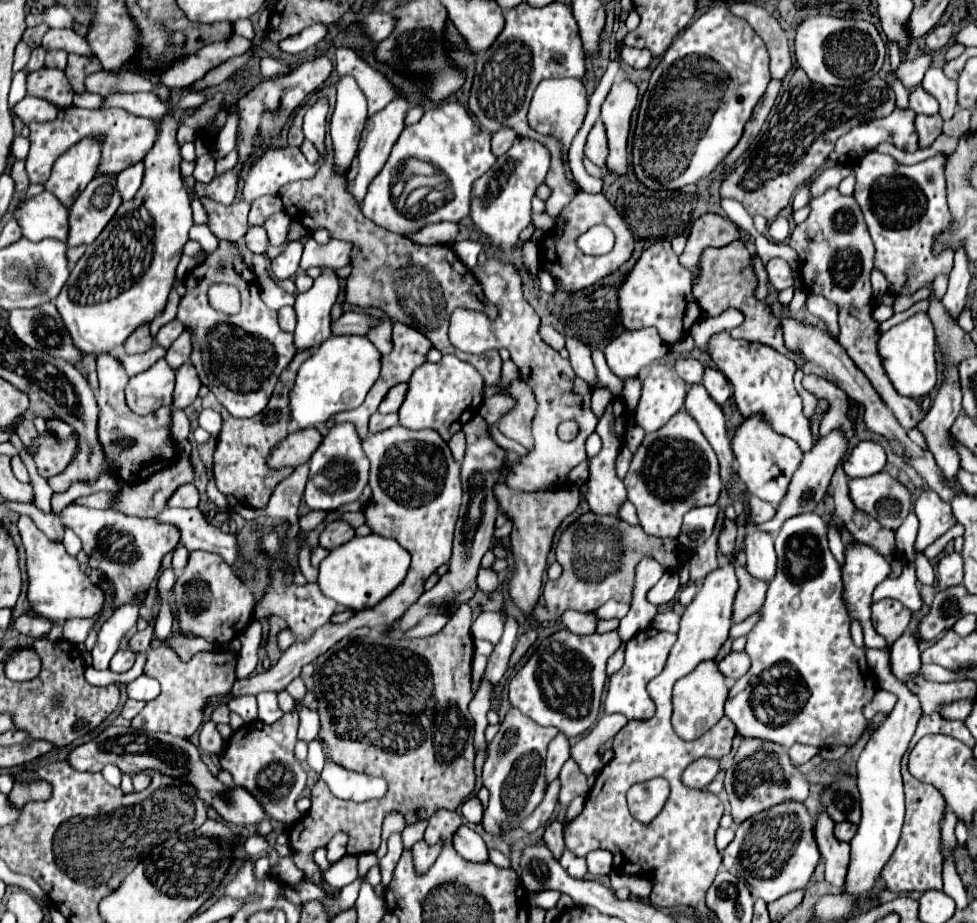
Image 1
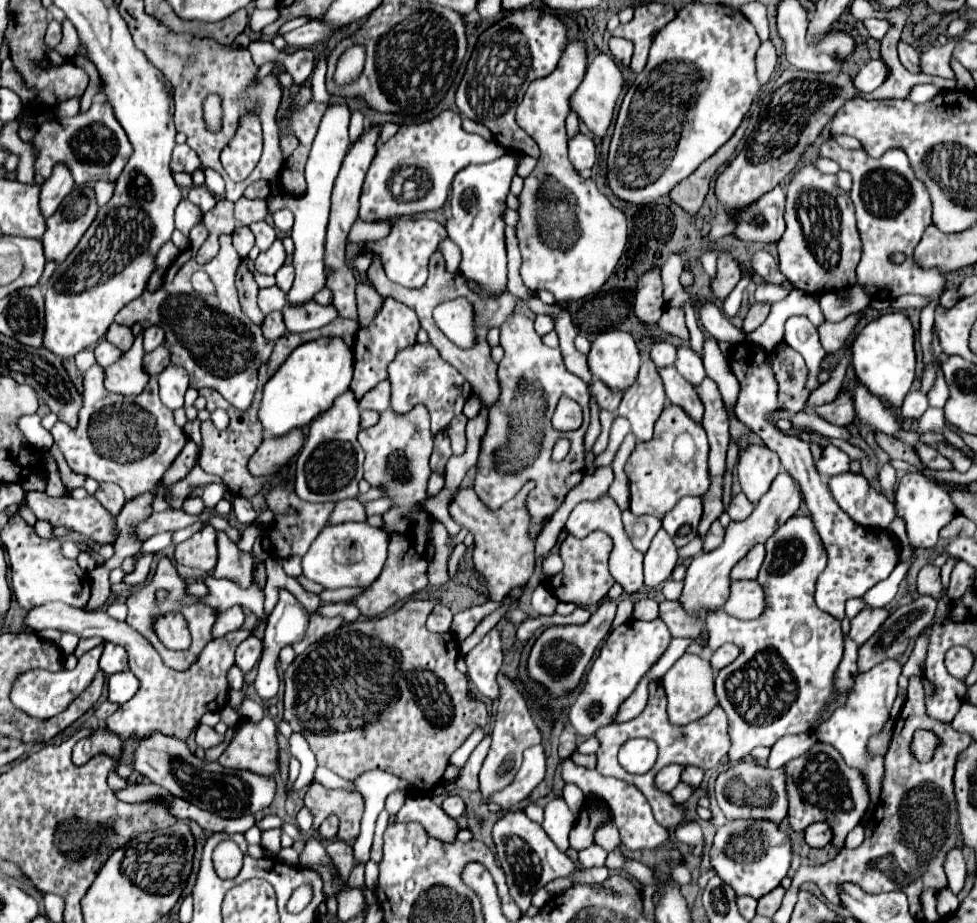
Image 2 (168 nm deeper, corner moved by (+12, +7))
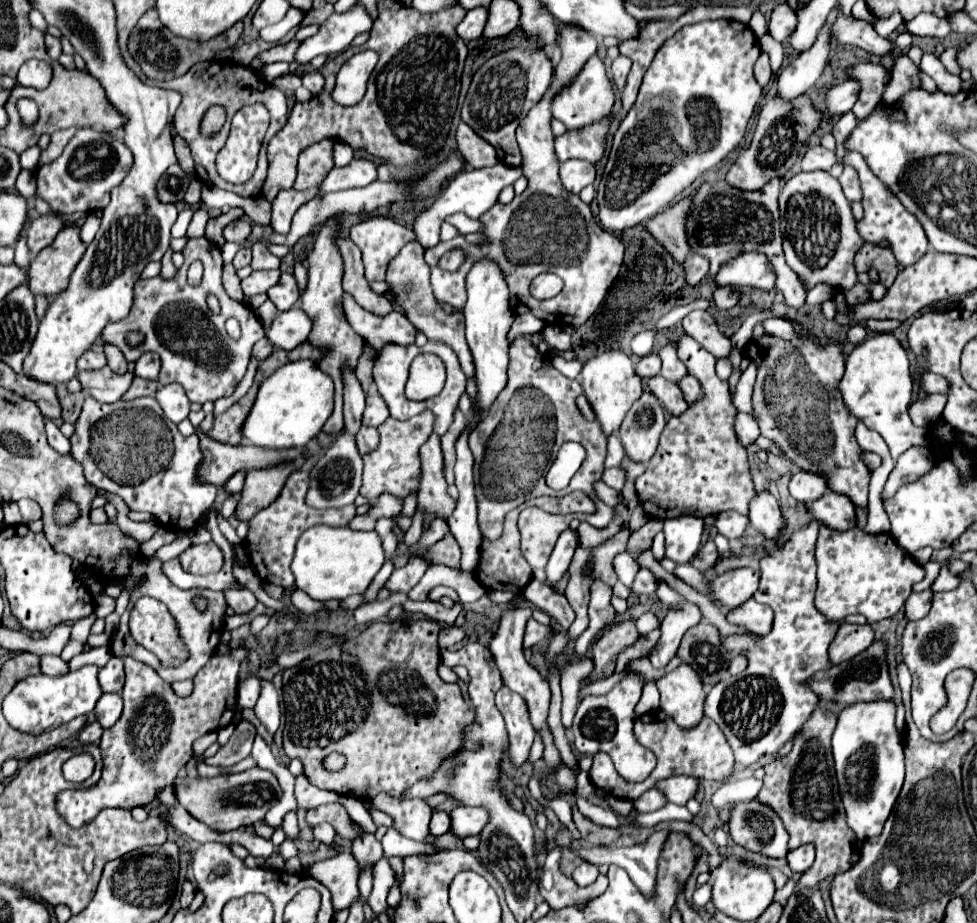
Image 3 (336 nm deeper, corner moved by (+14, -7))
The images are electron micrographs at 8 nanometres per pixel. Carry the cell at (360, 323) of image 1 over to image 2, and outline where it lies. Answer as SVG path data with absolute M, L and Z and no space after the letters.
M308 302L304 306L290 306L286 304L284 322L290 332L308 332L318 330L338 318L338 310L330 306L322 306L318 302Z

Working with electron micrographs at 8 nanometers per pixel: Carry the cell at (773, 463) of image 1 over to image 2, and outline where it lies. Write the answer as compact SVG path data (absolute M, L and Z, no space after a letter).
M746 444L740 448L736 474L740 478L742 492L752 504L758 504L762 494L770 488L772 478L782 470L778 454L760 444Z

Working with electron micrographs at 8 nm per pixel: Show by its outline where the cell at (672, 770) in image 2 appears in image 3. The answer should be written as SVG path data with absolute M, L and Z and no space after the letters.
M652 788L652 790L644 792L640 798L636 798L632 804L634 804L636 812L654 812L666 804L666 798L662 796L662 792Z

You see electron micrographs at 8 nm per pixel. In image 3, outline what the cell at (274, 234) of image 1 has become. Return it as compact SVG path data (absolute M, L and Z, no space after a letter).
M256 242L252 246L252 270L272 270L280 268L280 258L268 252L268 246L262 242Z

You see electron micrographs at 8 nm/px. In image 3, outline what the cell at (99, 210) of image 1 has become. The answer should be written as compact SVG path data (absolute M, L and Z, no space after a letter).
M66 226L54 240L54 244L50 244L48 248L44 248L36 260L28 266L28 288L34 296L42 294L46 298L54 298L58 294L62 294L68 288L70 282L70 274L74 272L76 264L80 262L80 258L84 256L86 244L80 240L80 230L74 226Z

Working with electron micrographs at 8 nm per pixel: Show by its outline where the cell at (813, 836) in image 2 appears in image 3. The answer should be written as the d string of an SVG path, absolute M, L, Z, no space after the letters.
M806 844L806 846L800 846L796 850L790 850L786 860L788 860L788 866L790 866L792 872L808 870L808 864L814 862L814 848L812 848L812 844Z

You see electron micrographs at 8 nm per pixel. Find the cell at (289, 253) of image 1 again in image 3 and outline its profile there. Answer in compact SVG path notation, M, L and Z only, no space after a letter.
M262 270L262 272L252 272L248 278L240 282L244 296L254 296L268 292L280 278L280 270Z

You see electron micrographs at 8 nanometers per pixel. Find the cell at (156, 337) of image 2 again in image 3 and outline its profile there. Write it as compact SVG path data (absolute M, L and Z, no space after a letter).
M146 352L134 368L134 374L144 378L144 380L158 380L158 372L160 372L160 358L152 352Z

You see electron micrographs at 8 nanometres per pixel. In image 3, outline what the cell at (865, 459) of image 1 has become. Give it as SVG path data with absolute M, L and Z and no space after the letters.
M796 472L788 484L788 490L794 500L810 504L828 490L828 484L824 484L824 480L824 476L816 476L812 472Z

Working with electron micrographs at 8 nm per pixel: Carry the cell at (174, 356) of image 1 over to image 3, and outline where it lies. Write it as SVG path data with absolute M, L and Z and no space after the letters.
M134 378L132 386L128 388L128 392L122 396L122 400L134 400L140 396L154 396L158 390L158 382L154 380L144 380L144 378Z

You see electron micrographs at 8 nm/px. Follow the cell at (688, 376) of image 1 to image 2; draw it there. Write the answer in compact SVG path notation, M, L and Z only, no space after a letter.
M656 342L652 346L652 360L656 366L664 368L664 366L672 366L676 362L676 348L668 342Z

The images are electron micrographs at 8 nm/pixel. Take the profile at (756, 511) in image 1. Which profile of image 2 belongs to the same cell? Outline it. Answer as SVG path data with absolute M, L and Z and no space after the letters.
M742 492L736 494L732 498L732 502L730 502L730 506L726 508L726 512L730 514L732 520L746 520L752 514L752 510L754 510L754 504Z

